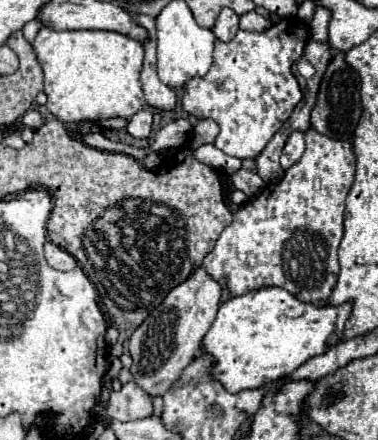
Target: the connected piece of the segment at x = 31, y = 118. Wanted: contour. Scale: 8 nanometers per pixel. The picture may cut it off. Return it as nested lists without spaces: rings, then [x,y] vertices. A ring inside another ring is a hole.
[[[30,109],[30,111],[28,111],[24,117],[22,117],[22,123],[24,123],[26,127],[30,127],[30,129],[38,129],[38,127],[44,123],[44,119],[42,119],[40,111]]]

